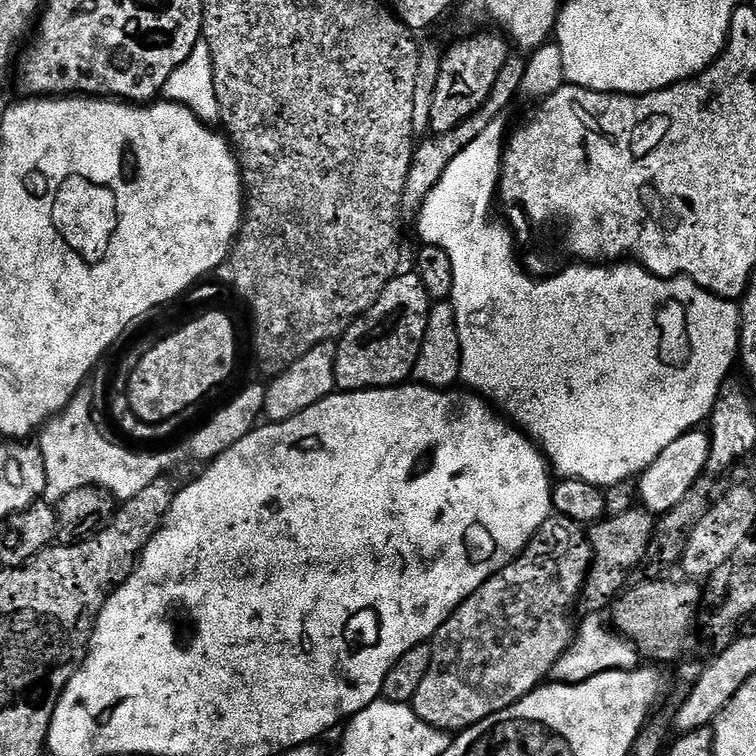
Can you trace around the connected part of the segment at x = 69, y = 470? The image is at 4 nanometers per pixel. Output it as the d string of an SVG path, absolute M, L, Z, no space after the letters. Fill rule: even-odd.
M88 390L76 392L72 401L44 425L39 436L38 445L42 458L45 459L48 479L44 496L52 502L66 498L66 494L91 484L96 488L107 488L117 501L123 502L134 498L134 494L142 494L150 482L161 479L165 474L160 468L164 470L164 464L168 464L166 450L143 456L140 452L131 452L128 448L111 444L100 433L100 428L92 417L92 396Z

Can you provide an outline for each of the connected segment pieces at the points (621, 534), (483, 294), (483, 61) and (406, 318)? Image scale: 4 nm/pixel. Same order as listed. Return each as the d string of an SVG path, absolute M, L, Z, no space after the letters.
M643 506L628 508L617 516L609 515L587 529L594 559L592 568L580 592L578 608L581 613L604 612L611 609L621 592L629 587L628 575L641 563L645 563L652 536L656 533L657 517Z
M504 113L494 118L490 122L490 126L486 126L486 130L482 130L482 134L478 134L478 138L474 138L474 142L470 142L470 146L466 146L466 150L462 150L462 154L458 154L458 158L454 158L454 162L450 162L450 166L446 166L446 174L442 174L442 182L438 182L438 186L434 186L434 190L430 190L430 194L426 198L426 202L420 207L420 215L415 221L414 227L416 232L421 236L424 244L433 244L434 246L442 246L442 250L446 250L446 254L450 254L450 266L454 266L454 286L452 287L452 295L450 303L456 312L456 321L458 322L458 334L462 342L462 370L460 371L460 380L463 381L473 393L479 394L485 400L491 402L511 423L515 424L521 432L527 434L542 449L545 457L550 461L550 468L557 477L565 480L581 480L582 482L590 482L594 486L598 486L601 490L609 490L615 484L620 484L623 480L639 477L640 473L651 466L654 458L658 458L658 454L662 454L662 450L666 450L666 446L670 446L670 442L675 442L677 438L682 438L682 434L699 429L711 417L712 407L718 398L720 388L724 381L729 379L732 363L735 365L738 360L740 351L740 310L739 307L731 300L721 300L720 297L712 295L706 289L700 288L690 278L665 278L656 276L653 272L649 272L643 264L635 262L616 262L611 266L602 264L585 264L583 262L573 263L571 266L565 266L559 272L547 277L537 278L529 274L523 263L518 259L518 245L514 239L513 233L510 231L507 223L488 224L488 219L492 216L492 203L495 205L498 200L498 189L500 187L500 165L504 158L504 150L506 147L506 137L508 128L509 115Z
M499 31L496 32L472 36L443 53L441 73L438 74L437 89L434 90L430 109L429 126L433 133L454 130L454 126L470 118L470 114L474 114L474 110L478 110L482 102L490 98L490 90L494 90L494 82L498 82L498 74L502 74L502 66L506 66L510 55L509 41Z
M401 271L378 294L374 306L366 310L352 325L344 331L336 344L336 362L334 378L336 387L342 392L369 392L375 388L395 388L405 383L412 376L414 366L418 362L418 350L422 350L422 338L426 338L426 322L428 311L433 301L426 286L422 286L422 278L415 271Z

